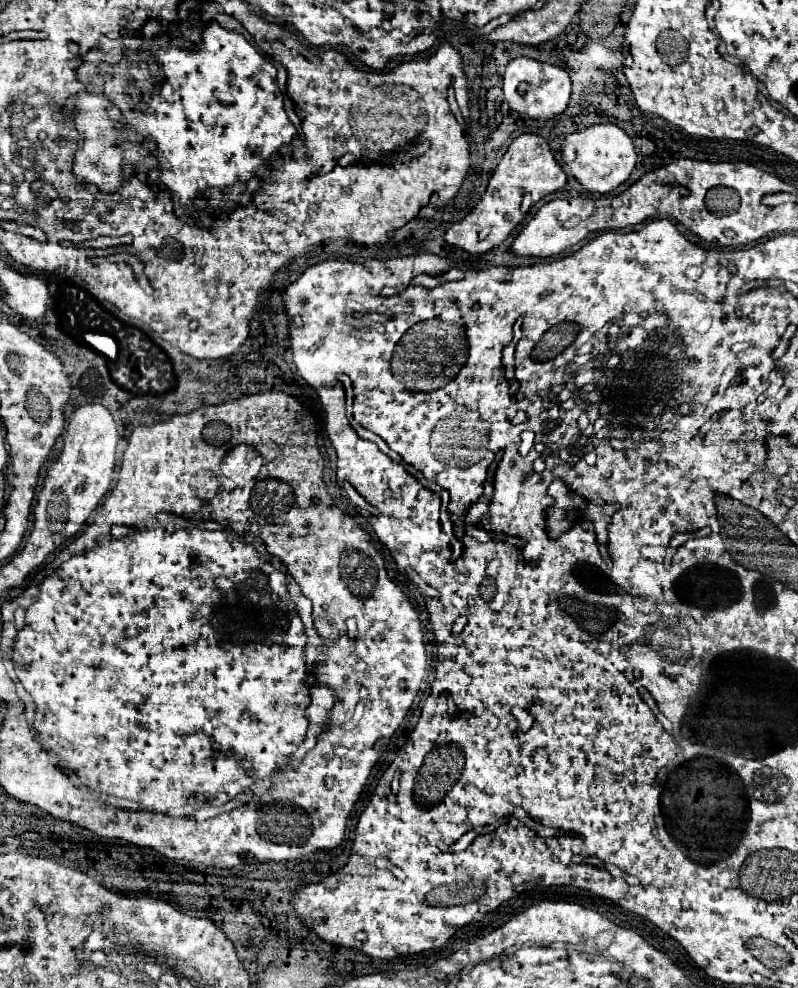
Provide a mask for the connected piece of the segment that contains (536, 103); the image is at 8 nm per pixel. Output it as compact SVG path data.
M517 57L509 61L503 73L503 93L509 103L509 107L519 113L521 117L529 119L551 119L559 113L565 111L571 95L571 81L567 71L549 65L549 63L539 63L529 57Z

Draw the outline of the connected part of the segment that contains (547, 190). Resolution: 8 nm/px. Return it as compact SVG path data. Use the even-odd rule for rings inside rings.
M519 135L503 155L501 163L497 165L495 173L489 179L485 197L471 209L471 213L453 223L447 233L445 241L449 245L461 247L463 251L471 255L481 255L499 245L507 235L523 221L521 213L521 191L526 191L532 196L533 204L544 198L546 195L561 189L567 183L567 177L561 169L561 165L553 159L553 153L549 151L549 145L545 139L537 135ZM541 185L541 191L540 191Z

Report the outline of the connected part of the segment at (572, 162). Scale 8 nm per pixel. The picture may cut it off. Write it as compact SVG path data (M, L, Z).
M613 123L591 125L587 129L575 131L567 135L561 143L561 157L563 163L569 167L571 175L591 193L608 194L618 188L631 175L637 153L633 147L631 137Z

